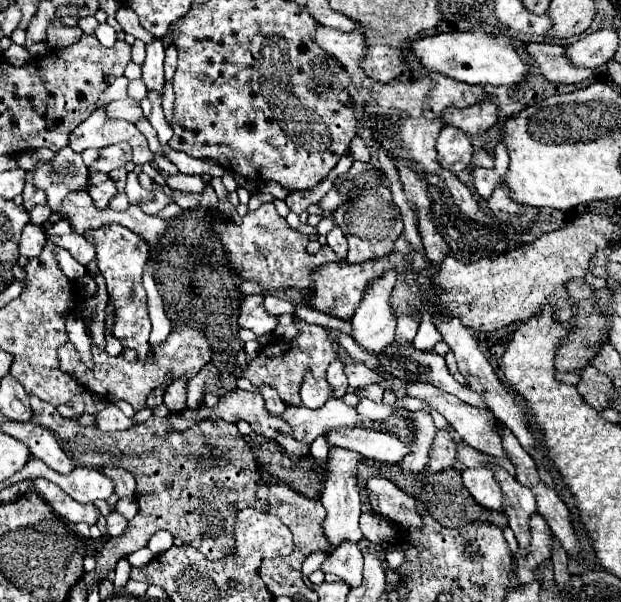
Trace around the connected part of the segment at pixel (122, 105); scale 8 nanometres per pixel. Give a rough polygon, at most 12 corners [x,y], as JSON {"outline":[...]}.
{"outline":[[131,97],[105,107],[111,117],[131,123],[143,117],[139,101]]}

